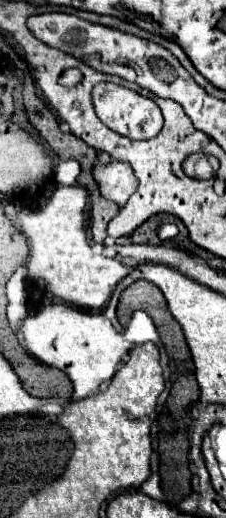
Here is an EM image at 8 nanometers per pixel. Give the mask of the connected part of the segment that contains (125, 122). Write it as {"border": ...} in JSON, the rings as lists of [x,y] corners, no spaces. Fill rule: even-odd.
{"border":[[[103,82],[101,86],[93,88],[93,106],[97,116],[103,120],[103,124],[107,124],[111,130],[115,130],[121,136],[127,136],[131,140],[149,140],[153,136],[159,134],[161,126],[163,126],[163,116],[159,106],[155,106],[153,100],[123,88],[119,84],[109,84]]]}

